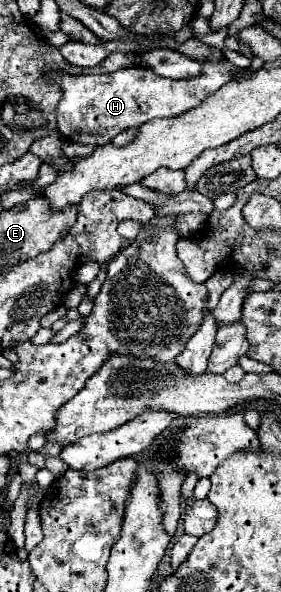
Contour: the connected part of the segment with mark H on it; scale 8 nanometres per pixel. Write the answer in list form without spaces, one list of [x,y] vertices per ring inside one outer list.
[[[224,59],[216,63],[204,63],[204,69],[198,77],[186,79],[160,77],[152,73],[152,69],[138,65],[114,71],[110,75],[72,75],[66,71],[48,71],[44,73],[44,81],[62,89],[62,97],[56,107],[58,131],[62,137],[70,143],[100,147],[130,127],[138,127],[158,117],[176,117],[192,107],[198,107],[208,95],[216,93],[216,89],[234,79],[238,73],[246,71],[248,69],[238,69]]]

